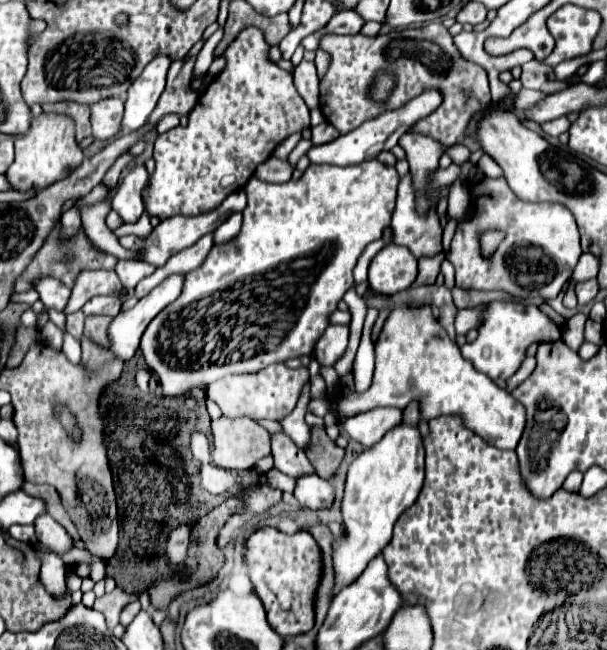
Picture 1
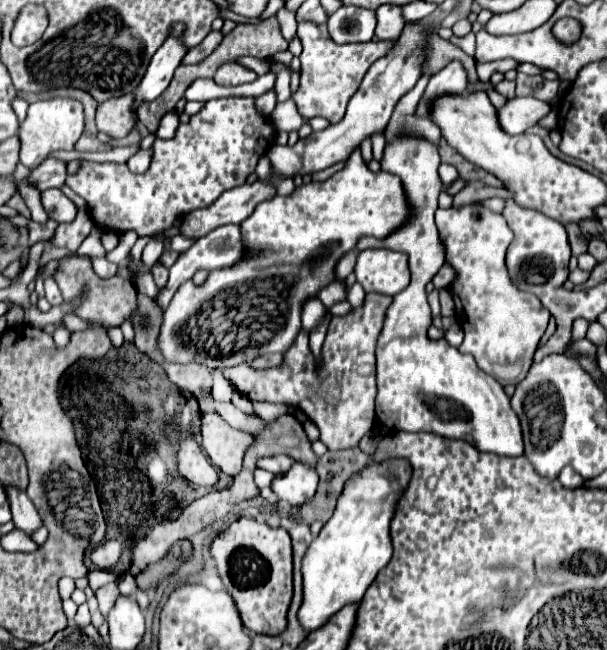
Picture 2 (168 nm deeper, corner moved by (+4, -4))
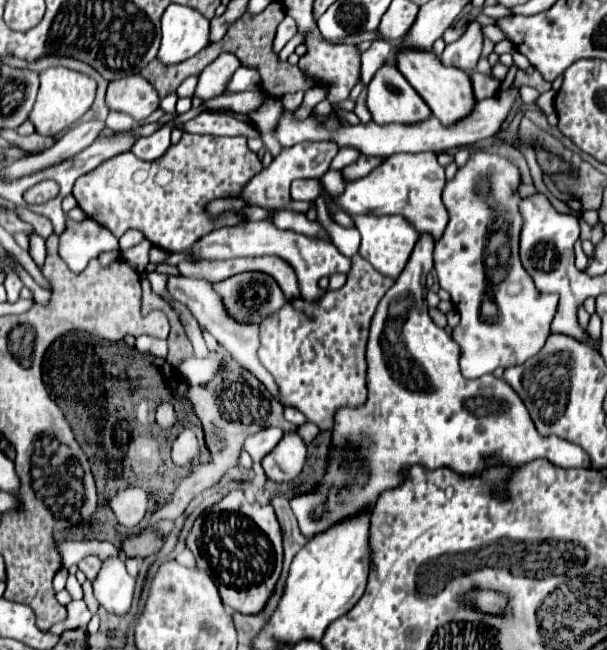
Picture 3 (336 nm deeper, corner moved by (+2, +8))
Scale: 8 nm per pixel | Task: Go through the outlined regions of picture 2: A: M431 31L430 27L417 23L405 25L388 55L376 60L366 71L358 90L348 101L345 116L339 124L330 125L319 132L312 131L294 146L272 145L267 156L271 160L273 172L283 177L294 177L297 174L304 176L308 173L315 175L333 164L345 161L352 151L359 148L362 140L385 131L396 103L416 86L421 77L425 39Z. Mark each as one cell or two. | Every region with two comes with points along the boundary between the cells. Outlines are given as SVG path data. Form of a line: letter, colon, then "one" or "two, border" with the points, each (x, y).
A: one

